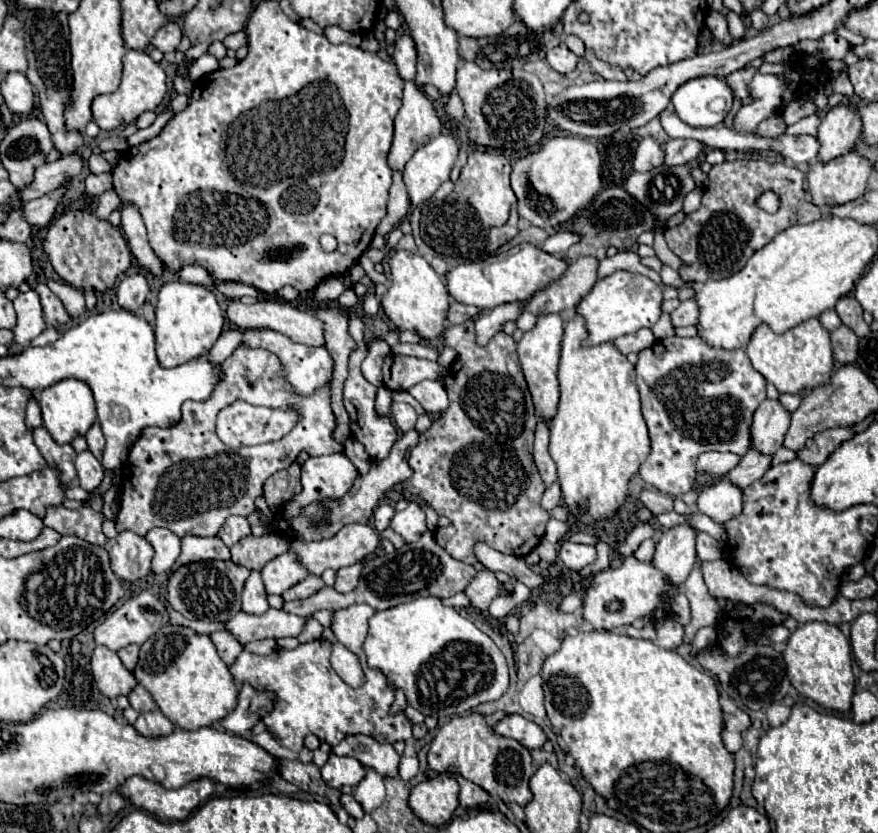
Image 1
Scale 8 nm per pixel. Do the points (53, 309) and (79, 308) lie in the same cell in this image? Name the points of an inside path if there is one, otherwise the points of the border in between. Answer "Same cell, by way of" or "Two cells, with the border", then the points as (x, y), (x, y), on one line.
Two cells, with the border (43, 279), (48, 288), (62, 301), (66, 312), (68, 312), (72, 320)

